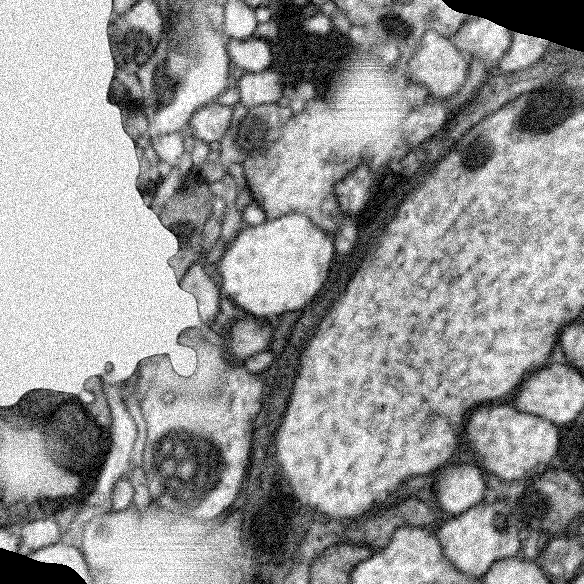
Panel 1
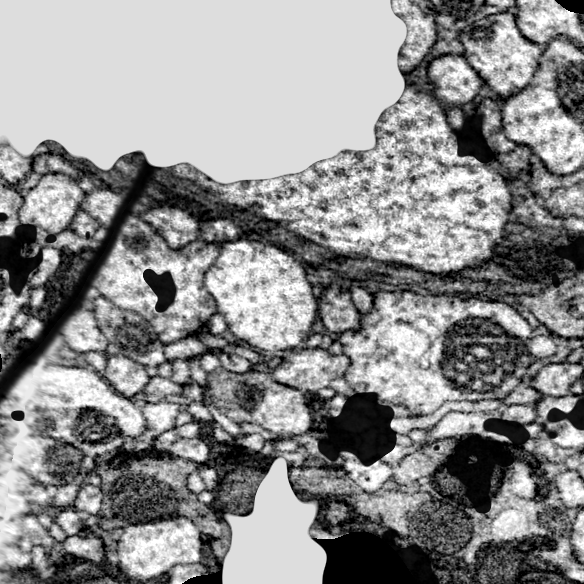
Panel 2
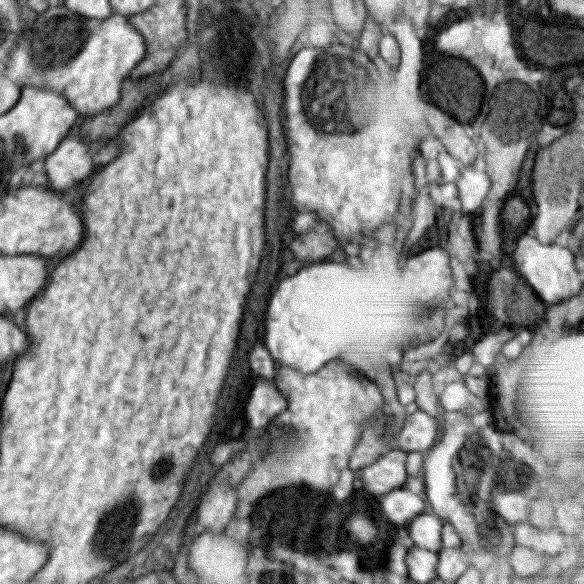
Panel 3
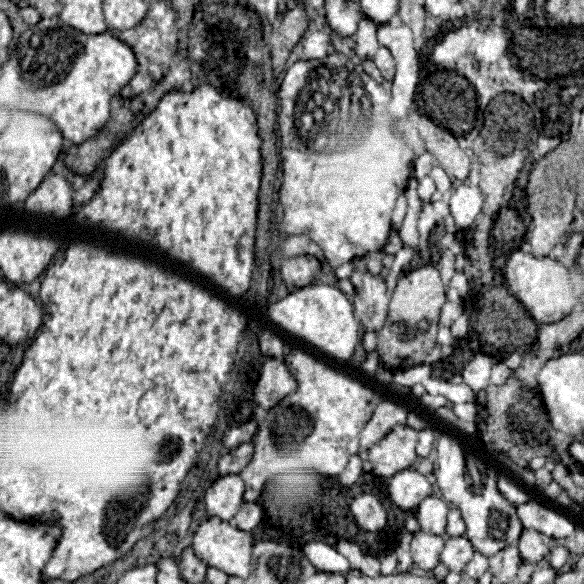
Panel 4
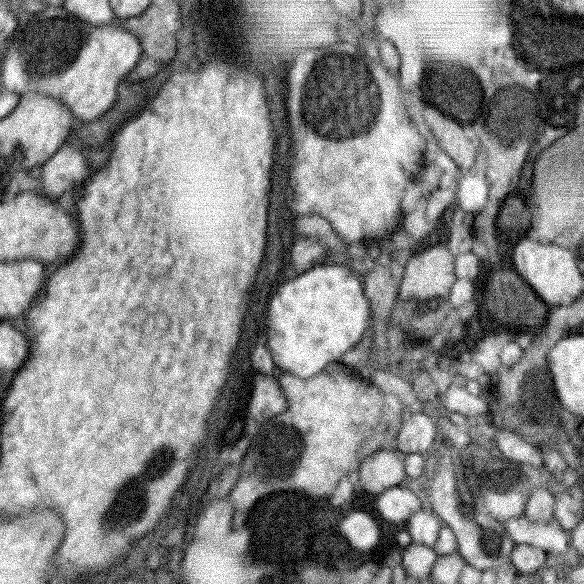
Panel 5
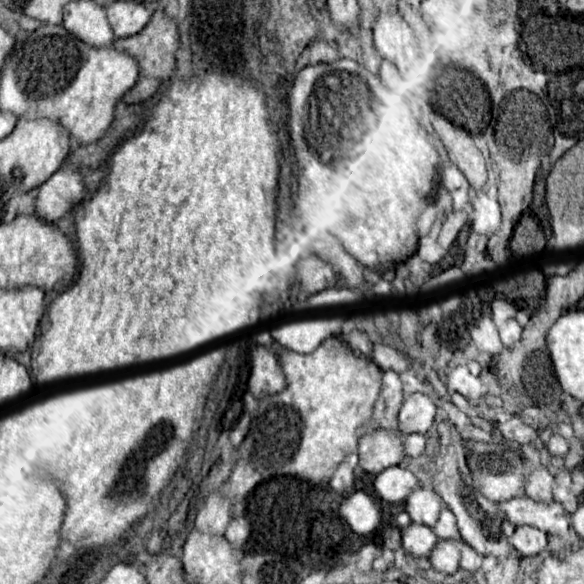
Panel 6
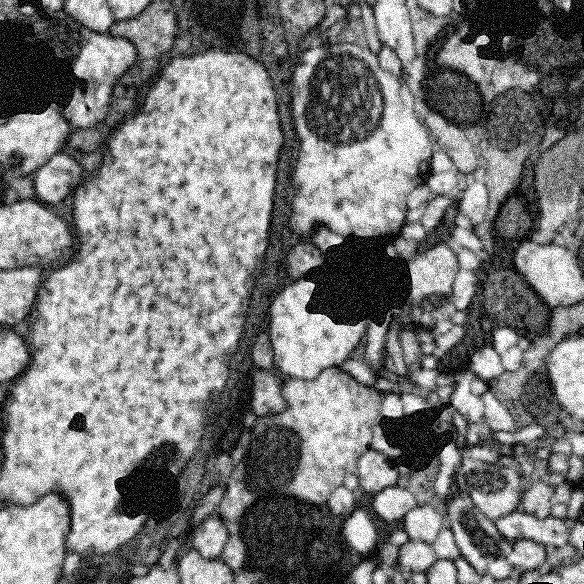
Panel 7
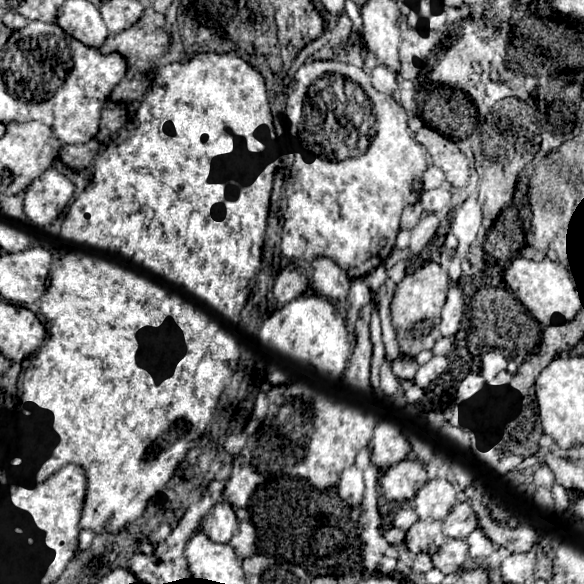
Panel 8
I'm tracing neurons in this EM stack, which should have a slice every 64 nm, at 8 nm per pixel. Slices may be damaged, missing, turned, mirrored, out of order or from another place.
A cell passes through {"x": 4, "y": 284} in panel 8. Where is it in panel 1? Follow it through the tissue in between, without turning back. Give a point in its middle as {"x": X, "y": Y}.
{"x": 557, "y": 392}

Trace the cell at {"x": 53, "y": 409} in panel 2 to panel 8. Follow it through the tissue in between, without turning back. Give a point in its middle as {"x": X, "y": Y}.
{"x": 507, "y": 521}

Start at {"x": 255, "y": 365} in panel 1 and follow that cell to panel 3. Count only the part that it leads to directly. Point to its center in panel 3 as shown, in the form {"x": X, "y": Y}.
{"x": 306, "y": 221}

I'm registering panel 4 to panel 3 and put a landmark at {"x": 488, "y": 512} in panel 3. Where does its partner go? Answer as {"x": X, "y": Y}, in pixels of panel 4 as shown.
{"x": 497, "y": 493}

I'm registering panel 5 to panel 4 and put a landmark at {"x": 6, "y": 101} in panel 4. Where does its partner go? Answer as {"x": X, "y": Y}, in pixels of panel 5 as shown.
{"x": 15, "y": 82}

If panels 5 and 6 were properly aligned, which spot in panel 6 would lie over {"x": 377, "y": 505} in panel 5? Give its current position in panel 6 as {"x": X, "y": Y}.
{"x": 377, "y": 485}

